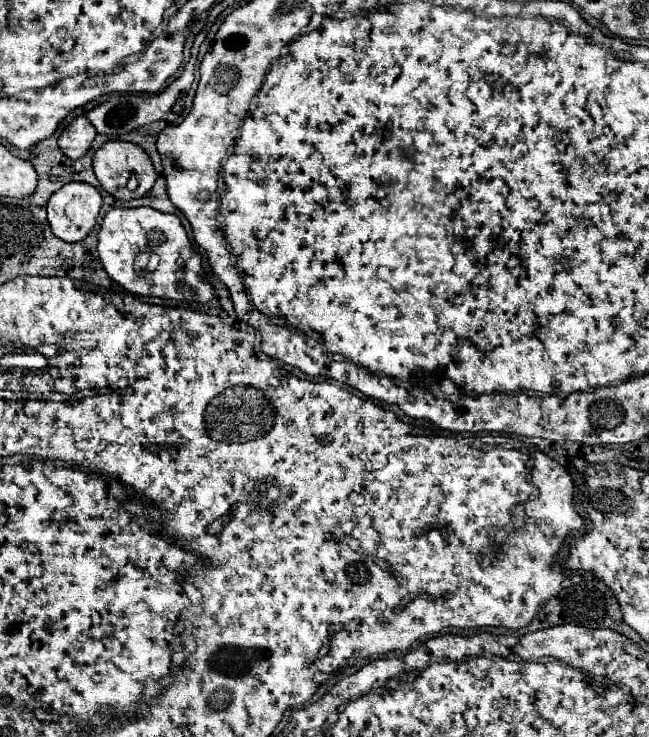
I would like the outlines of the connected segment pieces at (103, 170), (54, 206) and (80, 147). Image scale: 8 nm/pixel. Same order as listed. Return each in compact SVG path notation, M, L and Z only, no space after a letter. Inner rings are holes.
M107 141L103 147L99 147L93 155L93 171L95 171L101 187L119 201L143 197L157 179L157 173L153 169L149 155L139 145L127 143L127 141ZM129 179L131 179L131 191L127 189Z
M89 183L63 185L47 203L53 235L67 243L83 241L97 223L101 201L101 193Z
M75 117L63 129L63 133L59 137L59 149L69 159L79 159L81 155L85 155L89 151L95 135L97 135L97 131L93 129L93 125L89 123L87 117Z

